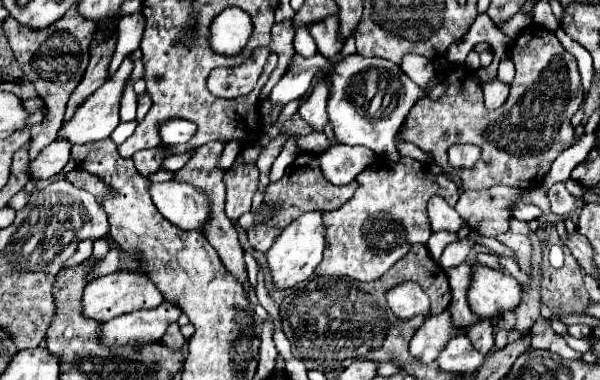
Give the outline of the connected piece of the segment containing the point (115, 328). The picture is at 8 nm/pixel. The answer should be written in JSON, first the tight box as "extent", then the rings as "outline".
{"extent":[99,301,181,347],"outline":[[[163,301],[161,307],[155,307],[155,311],[133,311],[129,315],[119,315],[111,319],[101,327],[99,337],[107,347],[159,341],[165,335],[169,323],[177,321],[181,313],[181,307]]]}

